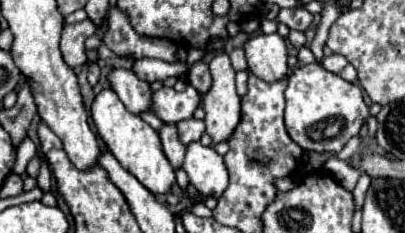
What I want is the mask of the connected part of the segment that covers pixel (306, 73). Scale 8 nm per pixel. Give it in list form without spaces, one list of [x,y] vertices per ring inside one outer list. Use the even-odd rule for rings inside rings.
[[[307,64],[295,70],[285,90],[285,126],[295,144],[305,152],[339,152],[369,118],[369,108],[357,84],[343,80],[339,74],[323,70],[319,64]]]

